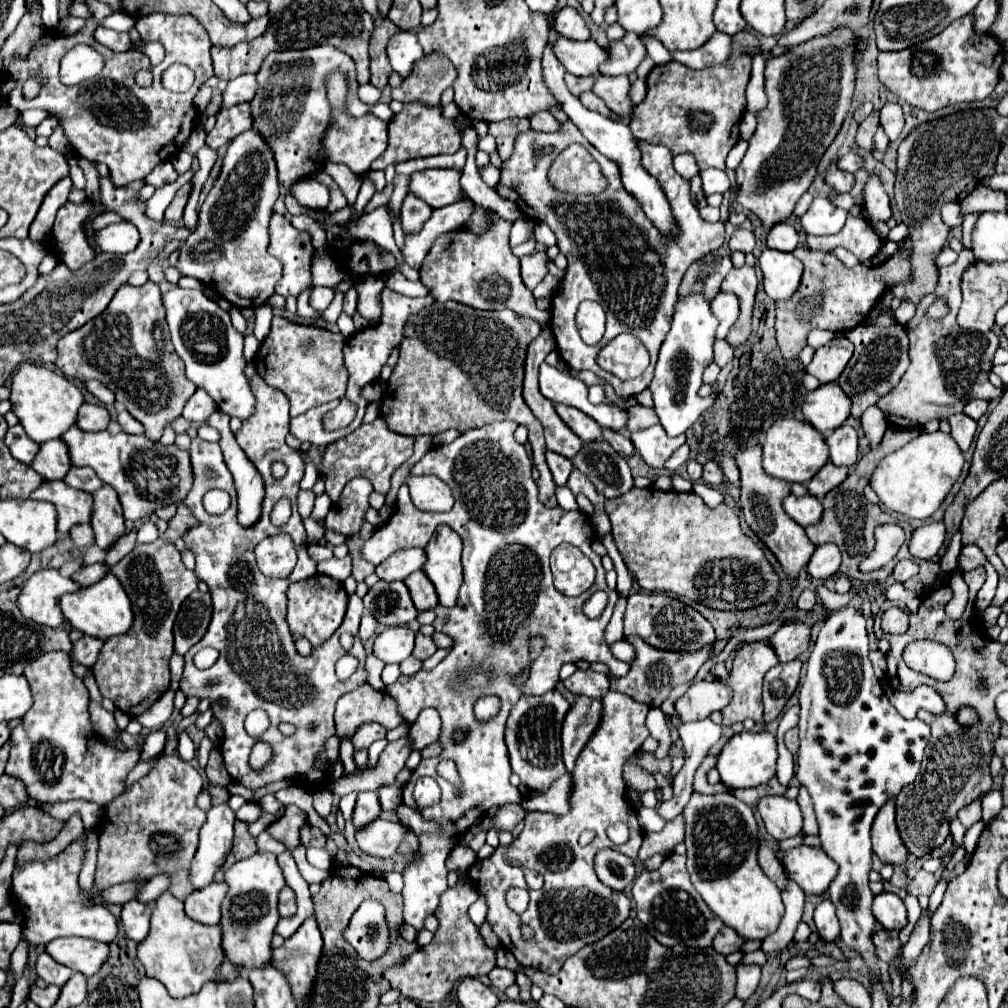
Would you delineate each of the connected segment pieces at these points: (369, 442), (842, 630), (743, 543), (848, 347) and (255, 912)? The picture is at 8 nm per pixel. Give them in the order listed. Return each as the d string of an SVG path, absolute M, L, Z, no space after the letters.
M377 418L371 424L361 424L349 436L345 436L345 438L327 446L327 450L323 454L323 460L321 460L321 468L319 468L321 476L325 478L325 492L329 494L332 503L337 504L343 486L349 480L357 478L357 476L363 476L363 478L371 480L375 492L387 494L391 474L405 460L409 460L411 454L413 454L413 438L391 432L383 418Z
M847 606L847 608L841 608L837 612L831 612L827 616L827 620L823 622L821 626L821 632L817 636L817 642L815 642L815 648L809 656L809 662L807 662L807 674L805 674L805 680L803 680L803 686L801 686L801 694L799 694L799 704L801 704L801 720L799 720L799 736L801 736L801 748L799 748L799 768L797 768L797 778L799 782L809 790L811 798L813 798L813 806L815 806L815 814L817 814L817 822L819 822L819 840L821 840L821 848L837 862L839 870L837 870L837 876L833 878L831 886L829 886L829 898L831 902L835 904L837 908L837 918L841 922L841 940L857 950L861 954L861 958L865 960L865 964L869 966L871 970L871 978L875 982L879 982L879 970L877 970L877 956L875 956L875 948L871 944L871 934L873 934L873 928L875 928L875 918L871 914L871 900L873 900L873 892L869 890L869 872L871 872L871 824L873 824L873 818L877 814L877 810L887 802L887 798L893 798L901 792L903 786L911 784L917 774L919 774L919 766L921 766L921 756L923 756L923 750L929 742L929 726L925 722L921 722L919 718L913 718L913 720L907 720L903 718L887 700L887 696L883 694L881 686L879 686L879 680L877 676L873 674L873 668L871 668L871 662L867 658L869 654L869 640L867 640L867 628L865 628L865 618L863 614L853 608L853 606Z
M633 488L619 498L605 500L605 512L609 514L611 534L623 562L645 590L669 590L709 608L745 610L769 602L779 588L779 578L765 560L763 550L741 530L739 516L725 502L717 508L709 508L693 492L681 494L673 490L663 492L657 488Z
M835 336L831 342L815 350L815 356L807 366L807 374L815 376L821 384L833 382L839 378L851 356L853 356L853 342L847 340L845 336Z
M255 854L235 862L225 872L229 892L221 904L221 946L237 968L265 968L271 962L271 938L279 922L277 896L285 886L275 854Z

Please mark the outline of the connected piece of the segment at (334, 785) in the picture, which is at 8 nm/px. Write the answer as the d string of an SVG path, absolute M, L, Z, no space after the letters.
M403 736L395 742L389 742L387 748L381 752L379 762L375 768L363 772L363 774L353 774L353 776L343 776L339 780L333 780L329 788L337 796L345 796L347 792L363 792L363 790L379 790L381 786L393 786L397 774L403 770L405 760L409 758L411 748L409 748L409 738Z

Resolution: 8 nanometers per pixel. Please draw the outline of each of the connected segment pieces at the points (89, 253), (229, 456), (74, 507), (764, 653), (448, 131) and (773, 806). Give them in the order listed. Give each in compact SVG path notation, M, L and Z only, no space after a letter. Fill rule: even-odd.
M85 199L79 206L67 201L67 204L57 212L53 224L53 244L57 248L57 258L71 270L77 270L95 256L81 228L81 224L89 218L95 205L96 202L89 199Z
M219 410L213 412L207 424L221 434L221 448L225 448L225 464L233 474L237 502L239 502L239 522L243 526L251 526L259 520L261 502L263 502L263 478L259 476L253 462L245 456L245 452L235 442L235 436L229 428L229 416Z
M43 480L41 486L33 490L31 498L47 500L57 508L57 530L61 536L65 536L73 524L83 524L91 520L91 494L69 488L61 480Z
M757 640L757 642L745 642L737 648L735 660L733 660L733 668L729 672L727 678L721 678L721 682L725 682L731 690L733 690L733 698L731 702L721 710L723 714L723 726L731 726L735 722L743 722L745 718L755 720L757 724L763 724L763 702L761 702L761 684L765 674L779 664L779 658L775 654L775 650L769 646L769 640Z
M407 102L399 114L389 122L389 144L387 150L371 164L375 170L383 170L389 164L399 164L413 158L425 158L435 154L451 154L461 146L461 132L453 118L441 114L441 106L425 106L419 102Z
M765 796L757 804L757 812L767 828L767 832L777 838L785 840L795 836L801 830L801 808L795 800L787 796Z

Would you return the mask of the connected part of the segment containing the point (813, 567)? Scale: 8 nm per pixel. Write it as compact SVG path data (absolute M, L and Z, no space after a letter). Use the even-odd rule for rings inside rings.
M825 544L817 546L813 558L809 560L807 572L817 580L827 580L839 572L839 564L841 564L839 548L835 544Z

